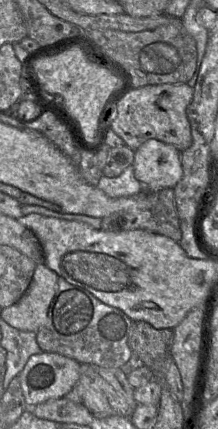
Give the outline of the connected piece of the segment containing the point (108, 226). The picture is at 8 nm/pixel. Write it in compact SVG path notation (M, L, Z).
M174 188L155 192L154 203L149 208L118 211L102 218L101 229L111 232L142 229L167 236L179 243L182 231Z

